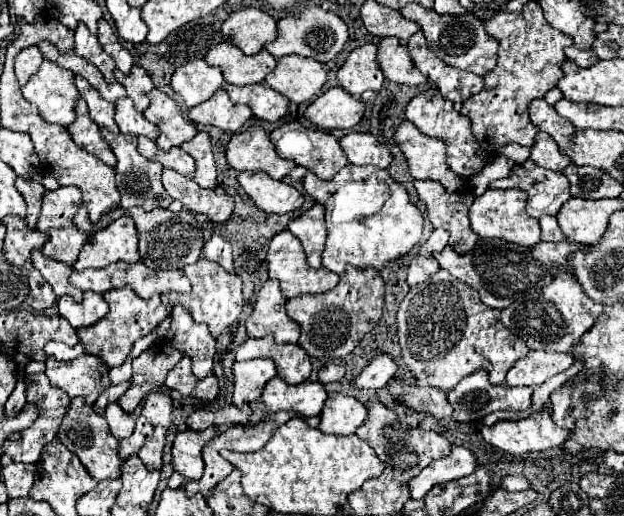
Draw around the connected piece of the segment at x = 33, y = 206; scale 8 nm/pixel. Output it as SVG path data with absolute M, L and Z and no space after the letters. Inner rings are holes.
M18 177L16 179L16 189L22 193L26 205L28 205L28 211L26 211L26 223L30 229L36 227L36 219L40 215L40 205L42 205L42 195L44 195L44 187L38 183L38 181L32 181L32 179L24 179L24 177Z

